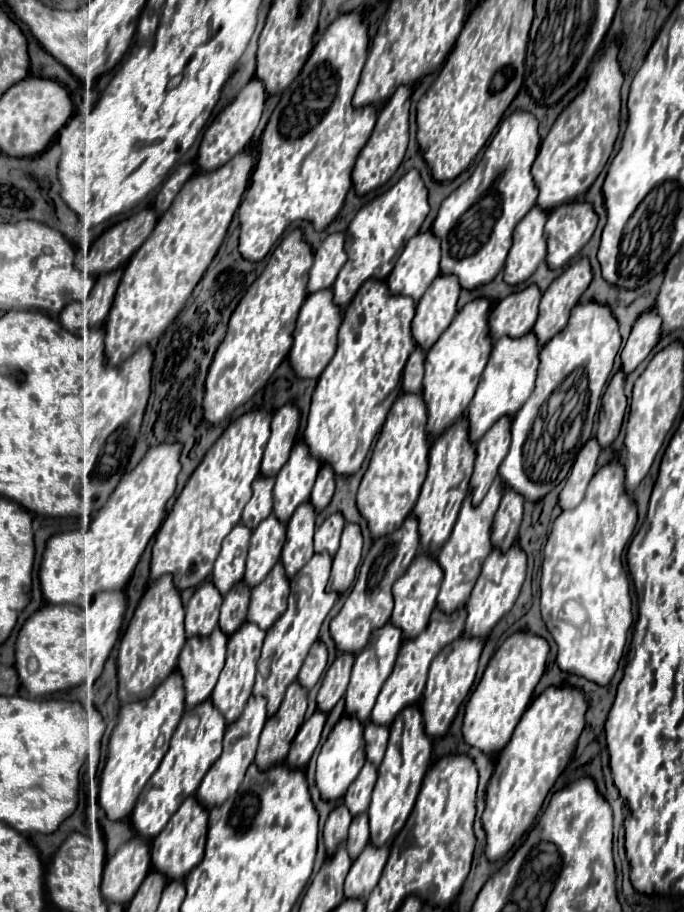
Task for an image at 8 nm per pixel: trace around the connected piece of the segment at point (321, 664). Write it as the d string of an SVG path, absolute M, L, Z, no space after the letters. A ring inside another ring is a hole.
M317 640L315 646L311 646L309 656L307 656L307 660L299 672L299 678L297 678L299 684L305 690L311 690L319 682L319 678L323 676L325 668L327 668L327 648L321 640Z

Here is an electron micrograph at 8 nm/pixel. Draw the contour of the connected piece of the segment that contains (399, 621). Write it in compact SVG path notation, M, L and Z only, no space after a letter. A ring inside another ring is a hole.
M419 554L413 564L409 566L409 570L393 584L393 598L395 598L395 608L393 608L393 616L391 616L391 624L403 630L403 638L415 638L419 636L429 622L431 612L437 606L437 594L439 594L439 586L443 580L443 570L441 566L427 554Z

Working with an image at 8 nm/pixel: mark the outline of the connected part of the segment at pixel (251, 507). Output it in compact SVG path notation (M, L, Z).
M259 476L253 482L253 496L247 502L243 510L243 518L241 518L241 522L247 528L255 530L255 526L259 526L259 522L273 512L273 484L275 480L265 476Z

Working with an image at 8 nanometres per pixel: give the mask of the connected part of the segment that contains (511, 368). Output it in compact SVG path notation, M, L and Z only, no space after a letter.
M525 334L523 338L499 338L493 344L491 358L485 366L477 392L471 400L467 420L469 420L469 440L477 442L483 434L503 416L513 418L521 406L527 402L535 388L535 376L539 366L539 344L535 334Z

